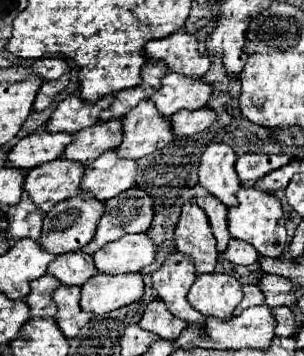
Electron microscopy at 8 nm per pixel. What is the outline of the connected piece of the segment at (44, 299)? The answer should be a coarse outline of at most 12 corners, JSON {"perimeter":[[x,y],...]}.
{"perimeter":[[43,275],[31,281],[25,303],[31,317],[55,317],[53,289],[61,283]]}

